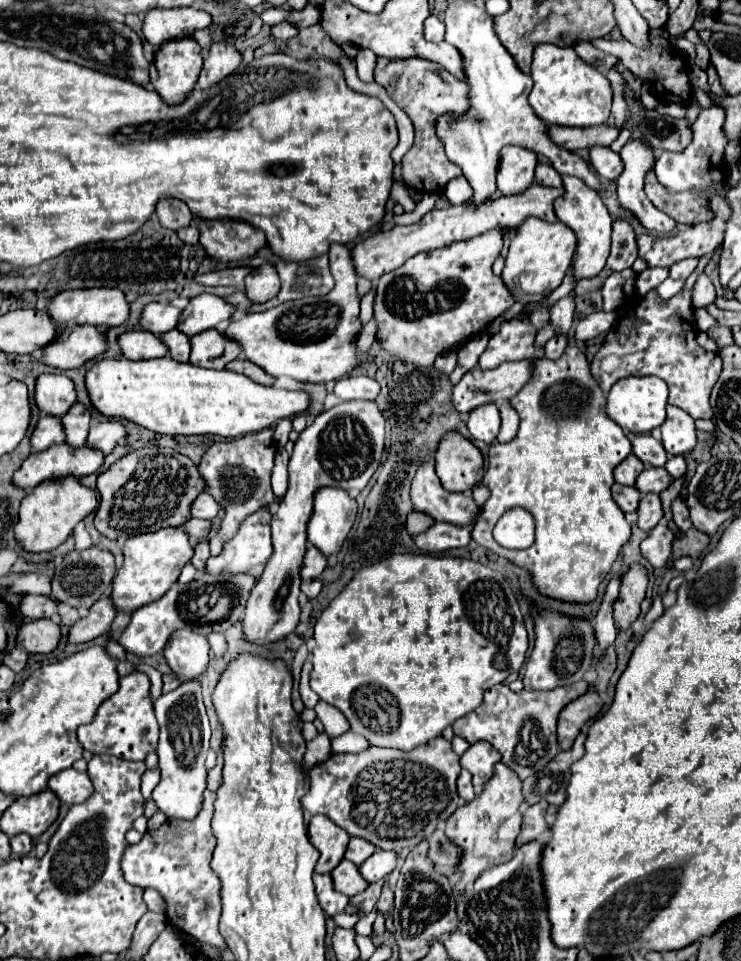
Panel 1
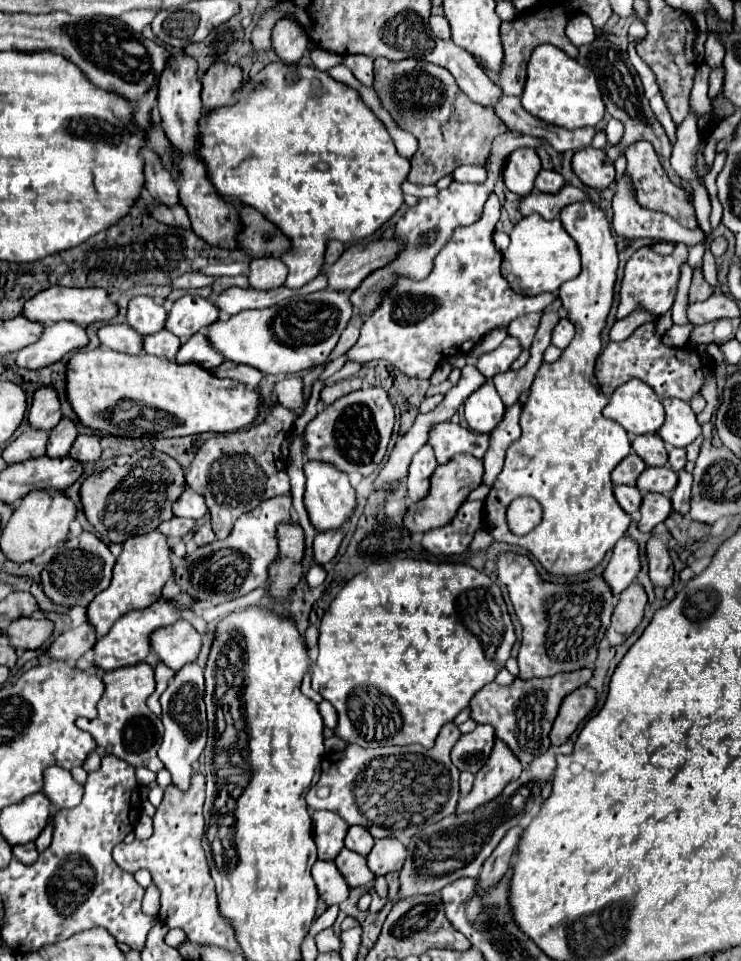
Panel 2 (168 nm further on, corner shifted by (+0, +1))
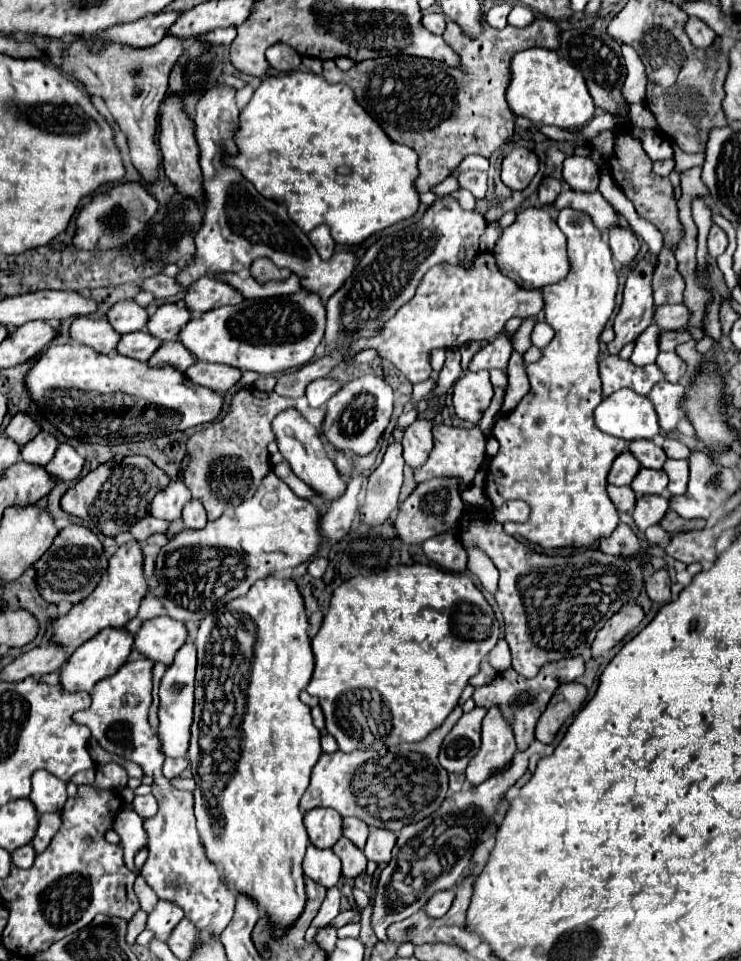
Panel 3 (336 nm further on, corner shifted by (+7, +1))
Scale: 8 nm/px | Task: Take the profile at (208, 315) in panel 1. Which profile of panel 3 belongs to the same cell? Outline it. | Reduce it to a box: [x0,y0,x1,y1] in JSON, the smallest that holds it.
[147,303,191,341]

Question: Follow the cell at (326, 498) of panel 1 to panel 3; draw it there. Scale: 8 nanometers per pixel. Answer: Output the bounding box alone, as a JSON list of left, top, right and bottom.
[273,409,345,499]

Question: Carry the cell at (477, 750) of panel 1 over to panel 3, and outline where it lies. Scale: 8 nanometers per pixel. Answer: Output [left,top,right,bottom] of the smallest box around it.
[439,707,487,773]

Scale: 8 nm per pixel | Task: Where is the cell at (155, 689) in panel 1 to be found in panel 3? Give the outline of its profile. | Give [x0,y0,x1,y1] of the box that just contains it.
[47,539,149,651]

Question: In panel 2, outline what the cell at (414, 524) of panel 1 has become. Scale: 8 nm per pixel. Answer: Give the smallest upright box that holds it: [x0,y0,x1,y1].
[404,453,484,533]

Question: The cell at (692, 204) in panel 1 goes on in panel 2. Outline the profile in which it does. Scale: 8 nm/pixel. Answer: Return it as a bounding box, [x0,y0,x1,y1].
[626,141,698,229]

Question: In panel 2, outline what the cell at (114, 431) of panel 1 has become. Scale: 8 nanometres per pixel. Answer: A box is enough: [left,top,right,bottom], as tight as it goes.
[70,433,102,463]

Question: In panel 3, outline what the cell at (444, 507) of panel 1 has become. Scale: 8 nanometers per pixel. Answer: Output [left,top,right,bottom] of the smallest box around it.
[403,419,433,469]

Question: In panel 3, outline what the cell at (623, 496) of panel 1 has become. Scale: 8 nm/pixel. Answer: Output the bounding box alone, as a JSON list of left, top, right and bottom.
[607,485,635,513]

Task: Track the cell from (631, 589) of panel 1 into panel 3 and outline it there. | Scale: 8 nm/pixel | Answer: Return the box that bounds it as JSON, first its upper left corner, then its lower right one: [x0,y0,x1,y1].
[591,605,643,657]

